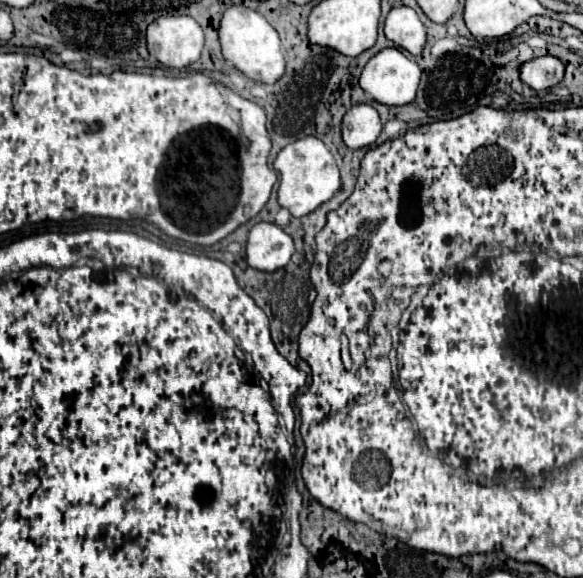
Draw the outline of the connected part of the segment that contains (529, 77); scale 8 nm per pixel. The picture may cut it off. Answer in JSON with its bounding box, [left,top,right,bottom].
[520,57,564,91]

